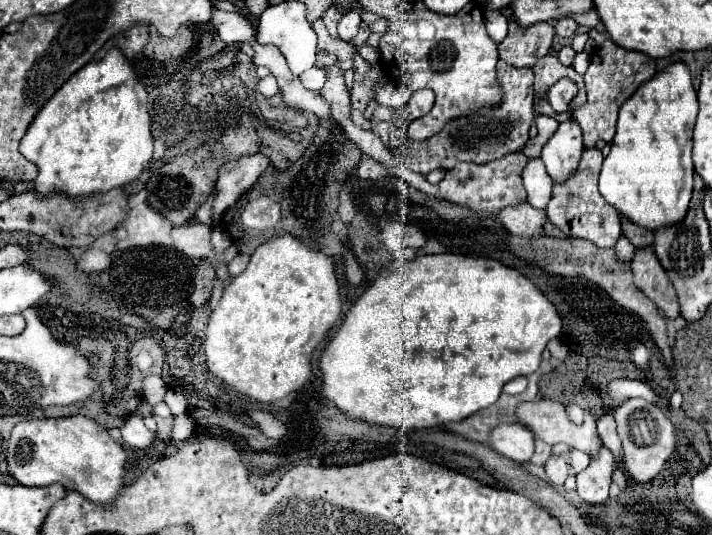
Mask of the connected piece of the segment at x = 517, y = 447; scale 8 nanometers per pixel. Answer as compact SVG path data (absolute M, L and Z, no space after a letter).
M500 425L490 435L490 447L504 457L516 461L516 463L528 463L534 455L534 433L530 433L524 425Z

